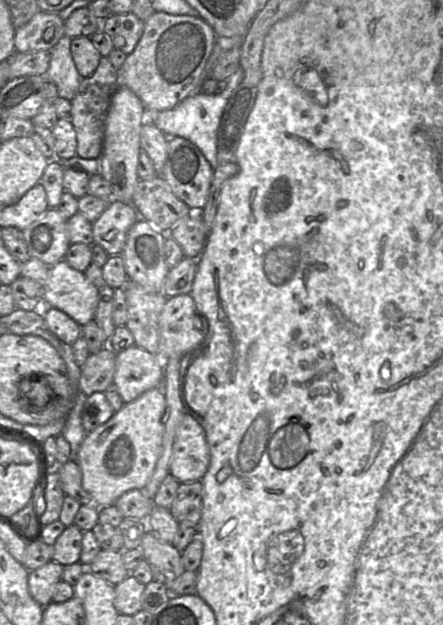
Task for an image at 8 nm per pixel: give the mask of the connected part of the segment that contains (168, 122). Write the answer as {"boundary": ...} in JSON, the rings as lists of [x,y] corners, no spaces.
{"boundary":[[[238,67],[226,80],[227,87],[219,95],[205,95],[195,92],[176,107],[158,113],[147,112],[147,122],[152,122],[167,137],[182,137],[195,144],[203,153],[213,170],[217,168],[217,129],[225,105],[243,79],[243,69]]]}

